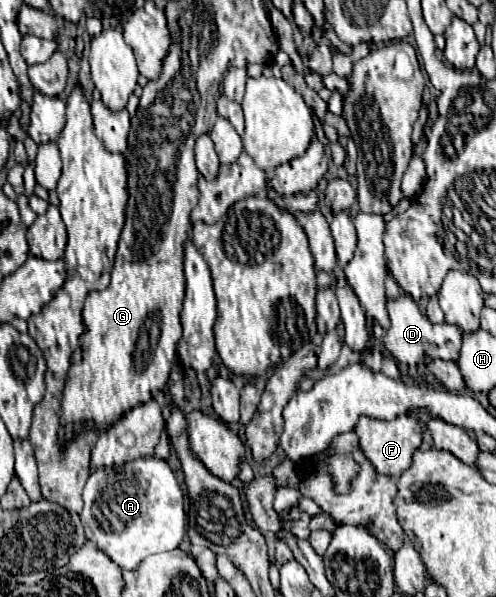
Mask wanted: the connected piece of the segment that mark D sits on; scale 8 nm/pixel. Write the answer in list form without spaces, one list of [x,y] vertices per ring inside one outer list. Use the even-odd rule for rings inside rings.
[[[400,294],[398,298],[386,298],[386,310],[390,316],[390,328],[382,328],[376,320],[372,320],[372,336],[400,362],[400,364],[424,364],[428,366],[432,360],[448,360],[458,362],[458,354],[462,348],[462,328],[456,324],[432,324],[428,316],[424,316],[418,304],[410,298],[410,294]]]

